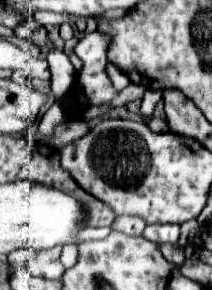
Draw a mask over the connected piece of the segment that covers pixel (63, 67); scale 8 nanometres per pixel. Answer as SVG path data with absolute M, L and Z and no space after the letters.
M50 51L48 53L48 64L51 69L51 92L56 101L68 95L75 85L76 69L72 67L70 59L62 51Z

